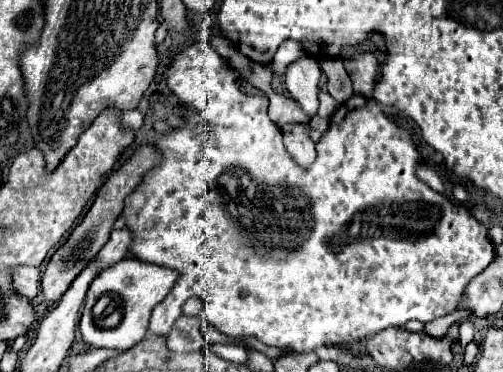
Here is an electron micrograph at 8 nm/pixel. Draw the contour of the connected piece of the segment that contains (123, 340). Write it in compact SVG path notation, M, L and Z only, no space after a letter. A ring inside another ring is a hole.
M123 259L115 267L105 269L101 275L97 275L93 279L93 283L87 291L87 297L85 297L83 315L79 321L79 331L81 331L83 341L89 347L103 347L103 349L115 349L115 351L127 351L127 349L135 347L147 335L151 309L171 291L171 285L177 281L177 275L179 273L175 273L173 269L157 267L151 263L137 261L137 259ZM107 293L115 293L123 301L123 317L115 329L101 329L93 323L93 317L91 317L91 309L97 303L97 299Z

